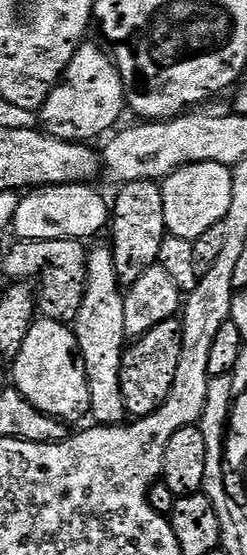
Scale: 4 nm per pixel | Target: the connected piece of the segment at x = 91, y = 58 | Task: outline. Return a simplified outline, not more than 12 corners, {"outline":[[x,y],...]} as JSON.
{"outline":[[85,42],[39,110],[60,140],[118,127],[127,89],[104,47]]}

